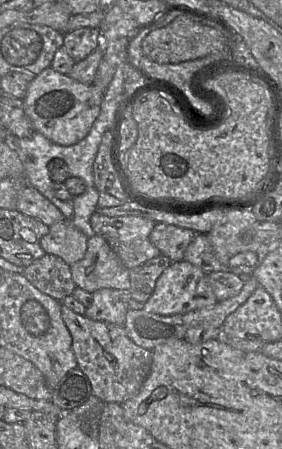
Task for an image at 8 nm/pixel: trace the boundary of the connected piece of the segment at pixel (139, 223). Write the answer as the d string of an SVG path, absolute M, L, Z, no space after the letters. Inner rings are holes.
M95 212L91 227L104 238L128 268L136 268L161 254L151 240L155 222L138 216L108 217Z

